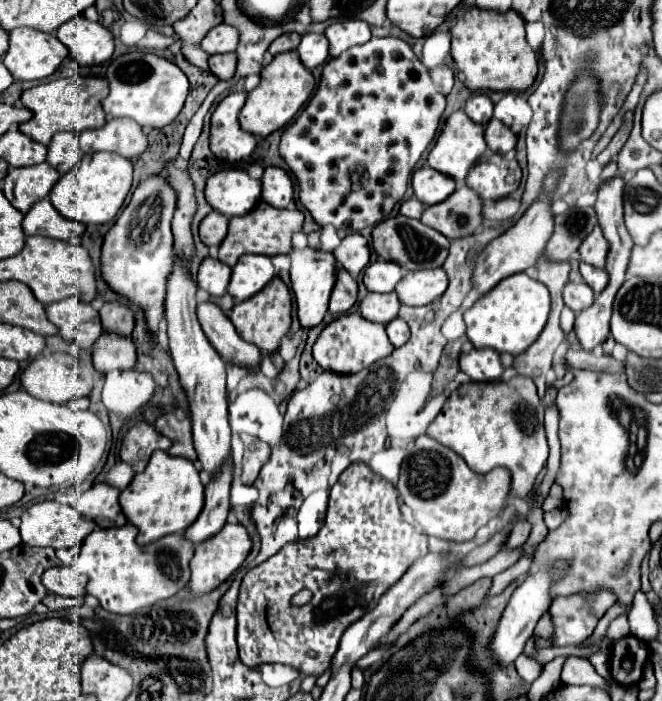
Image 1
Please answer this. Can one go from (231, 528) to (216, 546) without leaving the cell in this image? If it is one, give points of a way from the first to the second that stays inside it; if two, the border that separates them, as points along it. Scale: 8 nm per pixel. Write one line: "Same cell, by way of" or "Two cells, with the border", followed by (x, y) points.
Same cell, by way of (220, 536)

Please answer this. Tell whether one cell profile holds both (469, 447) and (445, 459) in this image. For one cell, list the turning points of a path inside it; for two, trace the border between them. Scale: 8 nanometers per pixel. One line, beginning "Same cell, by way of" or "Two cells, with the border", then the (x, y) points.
Two cells, with the border (426, 435), (456, 452), (474, 472), (484, 475), (494, 468), (507, 468), (511, 472), (511, 494), (509, 495), (508, 502)

